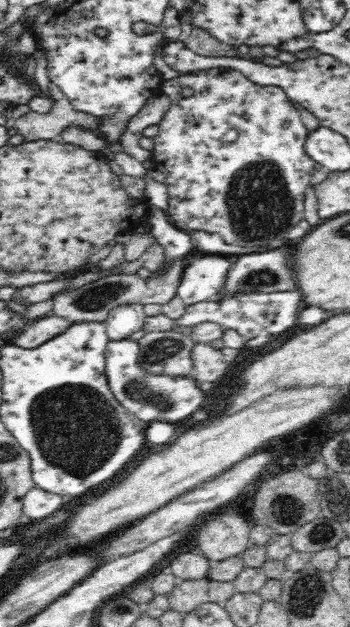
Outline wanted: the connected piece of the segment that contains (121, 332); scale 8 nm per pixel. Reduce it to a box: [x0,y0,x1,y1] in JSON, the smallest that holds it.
[103,305,145,341]

